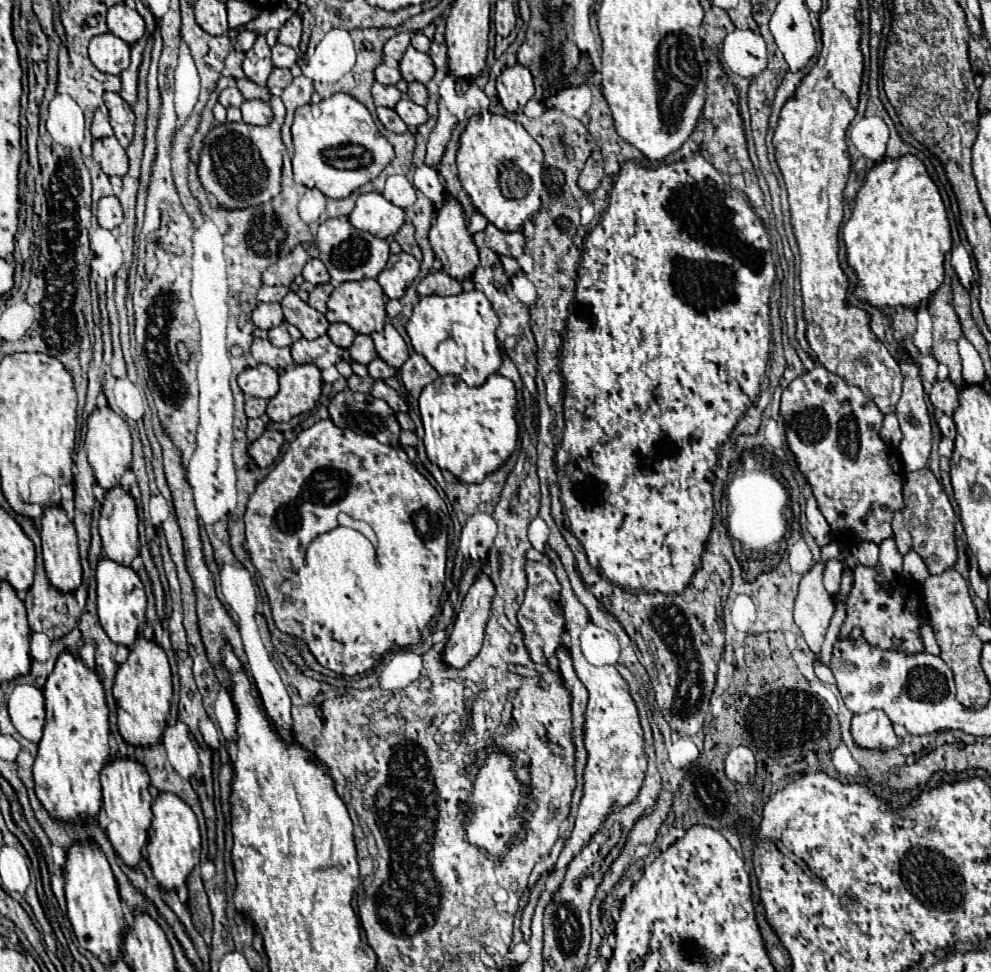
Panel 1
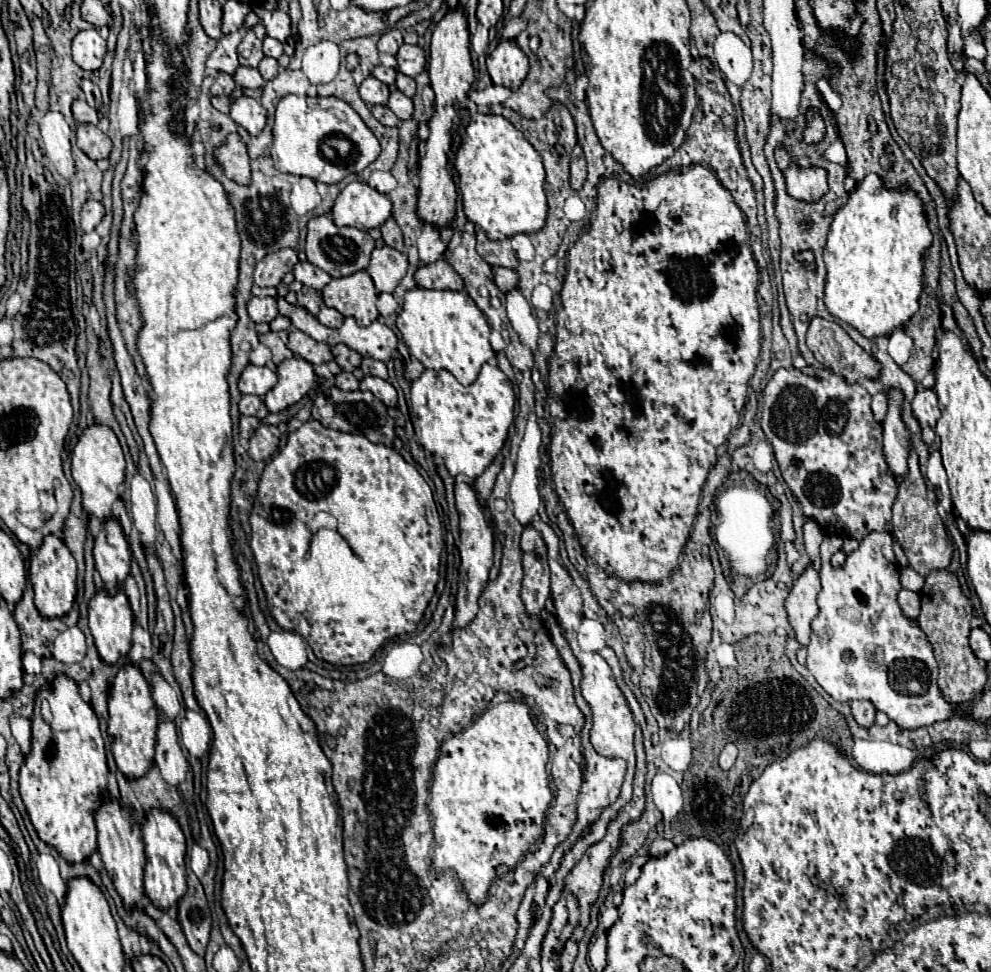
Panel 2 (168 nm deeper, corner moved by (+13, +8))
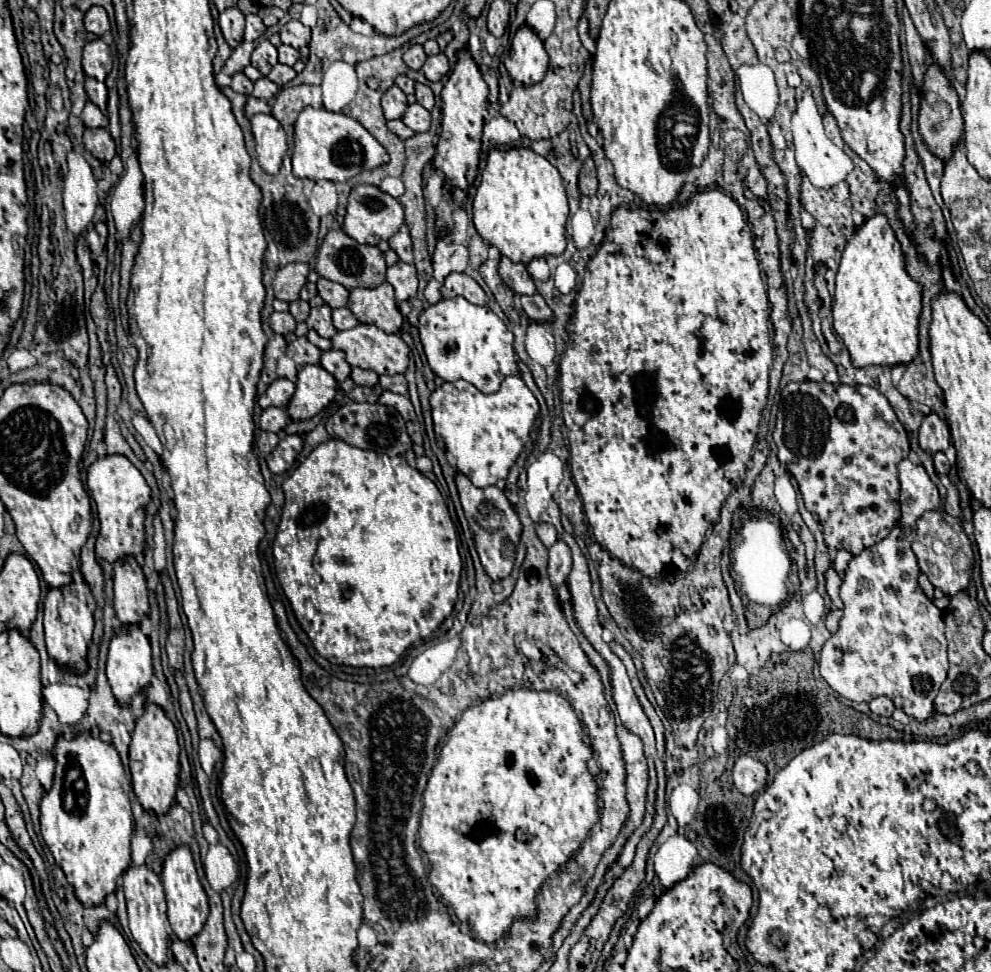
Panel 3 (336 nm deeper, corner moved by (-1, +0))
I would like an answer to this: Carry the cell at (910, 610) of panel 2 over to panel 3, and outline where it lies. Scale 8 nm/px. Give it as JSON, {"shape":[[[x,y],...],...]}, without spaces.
{"shape":[[[925,512],[917,520],[917,528],[919,530],[917,530],[917,540],[913,542],[913,552],[919,558],[921,572],[931,580],[931,584],[935,588],[941,588],[945,592],[948,600],[933,601],[940,610],[945,610],[949,606],[951,598],[957,592],[967,590],[967,586],[969,586],[971,570],[975,564],[971,542],[967,538],[961,522],[953,516],[949,516],[947,512]]]}

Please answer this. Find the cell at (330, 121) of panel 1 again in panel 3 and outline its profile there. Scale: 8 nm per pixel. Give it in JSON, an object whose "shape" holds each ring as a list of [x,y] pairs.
{"shape":[[[303,108],[295,122],[295,142],[293,142],[293,174],[297,178],[309,180],[331,180],[347,182],[361,170],[377,168],[389,162],[387,150],[353,118],[325,108]]]}

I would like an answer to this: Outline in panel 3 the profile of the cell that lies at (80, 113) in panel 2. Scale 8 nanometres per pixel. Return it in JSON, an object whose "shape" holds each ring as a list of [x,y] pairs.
{"shape":[[[87,102],[85,108],[83,108],[83,124],[87,128],[107,128],[109,126],[109,120],[107,116],[93,104],[93,102]]]}

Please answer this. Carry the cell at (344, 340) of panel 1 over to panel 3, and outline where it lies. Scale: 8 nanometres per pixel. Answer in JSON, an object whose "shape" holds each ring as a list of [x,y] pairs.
{"shape":[[[335,308],[333,310],[333,326],[337,330],[349,330],[357,324],[359,324],[359,320],[353,316],[353,312],[349,308]]]}

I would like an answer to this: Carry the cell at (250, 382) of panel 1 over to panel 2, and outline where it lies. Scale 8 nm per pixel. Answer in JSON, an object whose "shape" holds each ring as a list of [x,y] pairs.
{"shape":[[[249,364],[239,376],[239,390],[241,390],[241,394],[263,396],[275,384],[277,384],[277,376],[267,366],[253,366],[253,364]]]}

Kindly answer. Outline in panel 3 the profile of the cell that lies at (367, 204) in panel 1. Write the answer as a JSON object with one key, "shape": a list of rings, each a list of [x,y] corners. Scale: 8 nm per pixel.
{"shape":[[[357,184],[351,190],[347,214],[343,222],[343,232],[349,238],[353,238],[359,244],[377,246],[381,240],[389,240],[399,230],[401,224],[403,224],[403,208],[395,198],[391,198],[389,194],[381,192],[377,186],[371,184]]]}

